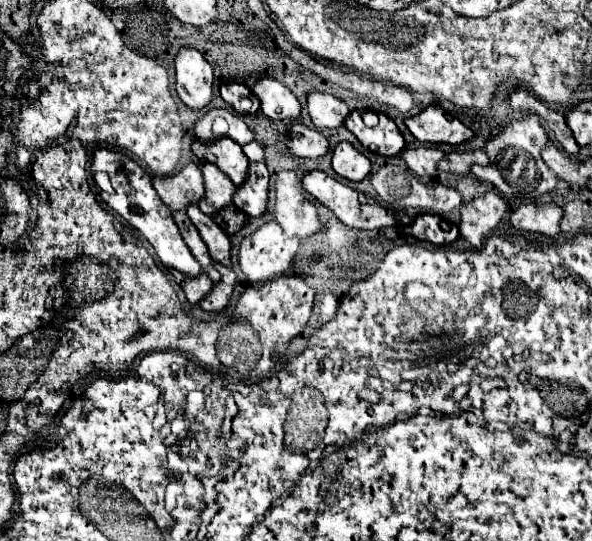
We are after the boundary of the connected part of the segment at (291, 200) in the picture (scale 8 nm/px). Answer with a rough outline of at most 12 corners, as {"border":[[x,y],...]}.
{"border":[[294,172],[276,178],[276,222],[310,238],[324,224]]}

